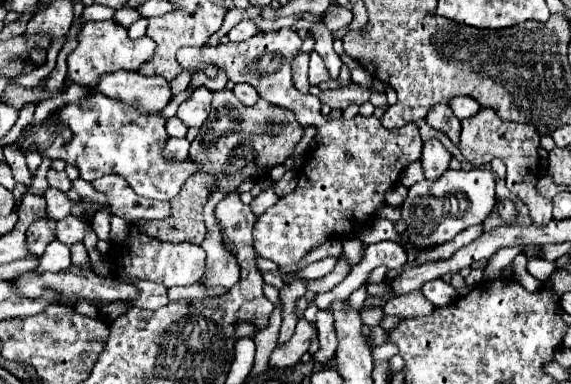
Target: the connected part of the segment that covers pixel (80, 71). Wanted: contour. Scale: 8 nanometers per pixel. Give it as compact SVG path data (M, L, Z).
M88 21L82 25L78 35L78 47L68 55L68 81L84 87L96 87L104 73L114 71L138 71L154 55L156 43L150 37L140 37L132 41L124 27L114 21Z

